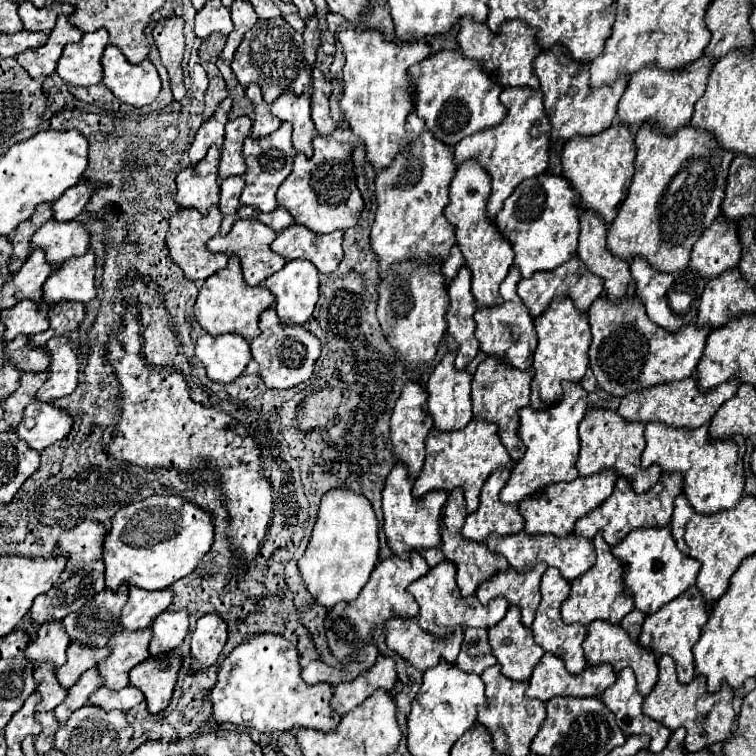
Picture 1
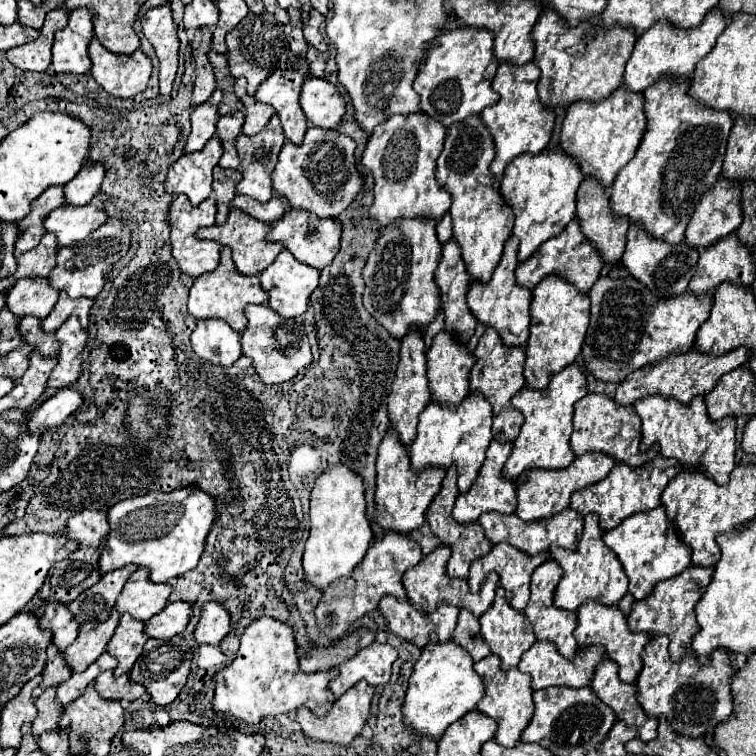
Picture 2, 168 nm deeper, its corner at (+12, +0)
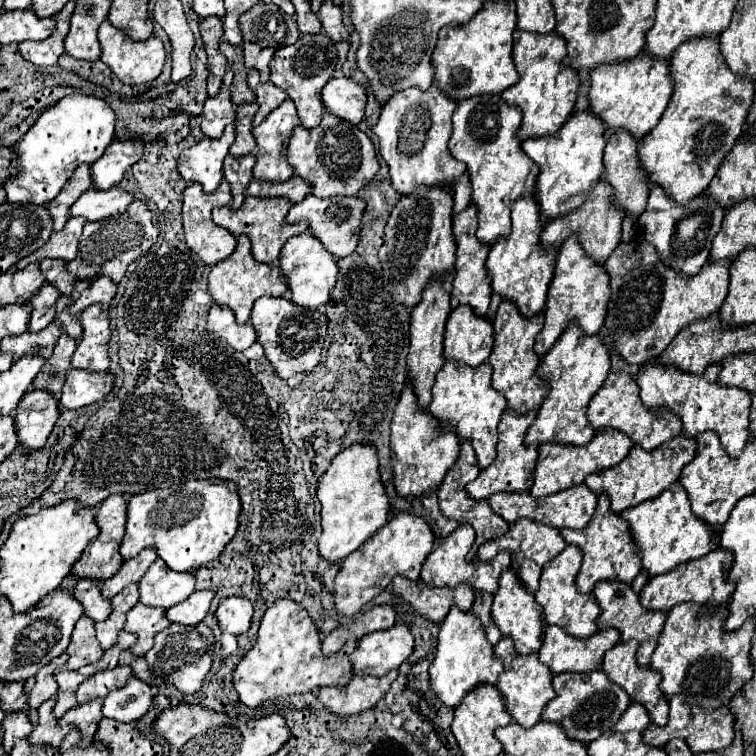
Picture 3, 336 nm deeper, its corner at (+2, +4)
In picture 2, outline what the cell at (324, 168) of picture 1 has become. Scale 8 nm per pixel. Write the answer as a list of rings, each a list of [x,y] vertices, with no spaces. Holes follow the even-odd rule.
[[[310,127],[302,145],[284,143],[272,173],[274,193],[288,201],[290,209],[312,211],[318,217],[338,217],[360,193],[362,177],[354,167],[356,143],[334,129]]]

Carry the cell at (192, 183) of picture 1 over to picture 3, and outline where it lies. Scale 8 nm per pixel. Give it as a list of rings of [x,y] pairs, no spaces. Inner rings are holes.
[[[228,125],[220,139],[202,137],[178,159],[178,171],[188,183],[200,183],[206,193],[212,193],[222,181],[222,161],[234,143],[234,125]]]

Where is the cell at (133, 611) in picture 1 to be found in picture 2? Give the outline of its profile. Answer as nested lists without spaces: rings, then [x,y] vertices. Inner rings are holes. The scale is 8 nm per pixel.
[[[136,569],[128,583],[124,585],[118,601],[116,601],[116,611],[130,613],[138,621],[148,621],[152,615],[160,613],[166,607],[166,601],[172,593],[172,587],[162,583],[150,583],[148,581],[148,571],[146,569]]]

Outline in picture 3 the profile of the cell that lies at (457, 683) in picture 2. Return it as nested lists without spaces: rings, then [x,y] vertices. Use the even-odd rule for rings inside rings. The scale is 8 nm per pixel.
[[[452,607],[446,619],[440,623],[438,649],[434,663],[430,667],[430,685],[434,693],[448,707],[458,707],[464,695],[468,695],[478,685],[496,683],[502,671],[504,671],[502,661],[494,655],[494,647],[488,643],[480,619],[472,611],[462,611],[460,607]]]

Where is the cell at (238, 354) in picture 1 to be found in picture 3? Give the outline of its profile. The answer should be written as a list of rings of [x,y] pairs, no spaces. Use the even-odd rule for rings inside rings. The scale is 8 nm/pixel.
[[[212,305],[208,313],[208,329],[224,339],[236,351],[248,349],[256,341],[256,329],[250,323],[236,323],[234,313],[226,305]]]

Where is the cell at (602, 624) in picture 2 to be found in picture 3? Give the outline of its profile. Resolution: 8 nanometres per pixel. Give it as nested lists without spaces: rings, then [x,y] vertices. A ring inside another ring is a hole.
[[[598,583],[598,587],[594,587],[594,595],[598,599],[598,605],[602,607],[602,615],[598,617],[598,629],[618,627],[624,641],[626,639],[636,639],[640,643],[638,663],[642,667],[648,667],[650,665],[650,655],[656,649],[658,637],[662,633],[662,627],[664,627],[668,615],[662,615],[662,611],[646,611],[640,605],[640,599],[634,593],[634,589],[632,587],[622,587],[622,583]]]

